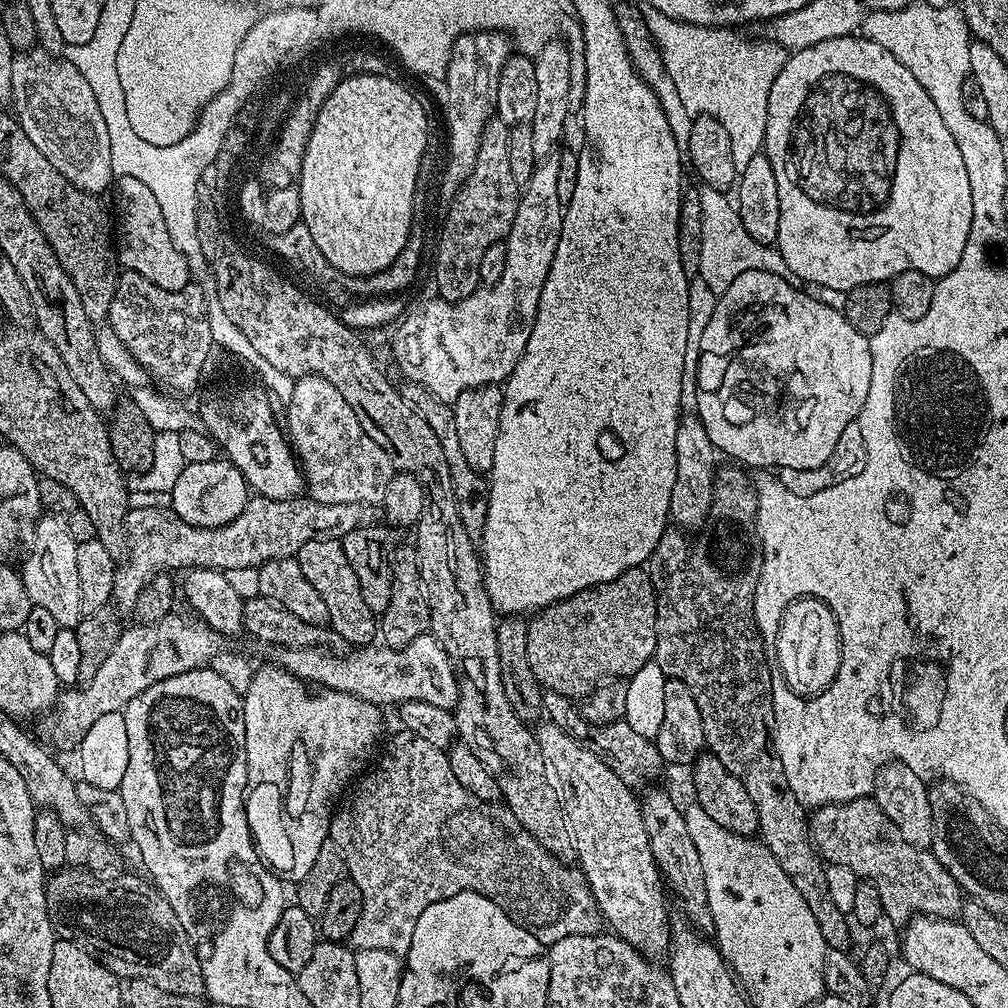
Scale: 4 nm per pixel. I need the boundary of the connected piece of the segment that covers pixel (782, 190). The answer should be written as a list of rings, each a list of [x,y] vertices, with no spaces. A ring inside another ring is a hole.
[[[853,34],[830,38],[826,42],[818,42],[800,52],[791,53],[778,78],[774,78],[774,86],[770,86],[766,138],[762,152],[770,158],[770,166],[774,166],[774,179],[778,181],[780,217],[775,247],[780,249],[787,266],[805,285],[817,284],[818,287],[829,288],[832,292],[847,294],[854,286],[891,282],[895,276],[906,270],[918,270],[927,276],[939,278],[952,275],[958,266],[966,250],[974,218],[970,174],[966,174],[962,150],[958,150],[954,134],[950,134],[946,122],[942,122],[938,106],[934,106],[930,94],[920,85],[918,78],[914,78],[914,74],[910,74],[910,70],[902,66],[902,62],[898,62],[894,54],[878,43],[865,39],[863,35]]]

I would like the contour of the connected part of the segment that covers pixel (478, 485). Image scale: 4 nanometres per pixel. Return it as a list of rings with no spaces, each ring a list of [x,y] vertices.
[[[404,382],[399,385],[399,389],[400,397],[418,414],[422,414],[422,418],[426,418],[426,426],[430,426],[430,430],[434,430],[435,436],[438,437],[438,446],[442,446],[446,466],[450,466],[450,482],[454,482],[454,502],[458,502],[458,514],[462,518],[462,526],[466,526],[466,534],[479,538],[486,526],[488,480],[481,472],[470,467],[462,455],[462,445],[458,443],[458,430],[454,426],[452,404],[431,396],[421,384]]]

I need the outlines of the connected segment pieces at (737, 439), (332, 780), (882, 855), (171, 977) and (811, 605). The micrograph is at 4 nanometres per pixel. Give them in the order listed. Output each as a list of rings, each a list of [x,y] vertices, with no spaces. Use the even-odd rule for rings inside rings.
[[[746,270],[738,275],[724,293],[718,296],[704,329],[700,332],[700,365],[696,368],[694,405],[695,415],[699,416],[702,426],[706,426],[706,434],[710,434],[710,442],[714,442],[717,453],[729,456],[737,465],[749,464],[756,470],[814,470],[821,468],[834,454],[834,446],[838,446],[838,438],[842,438],[842,430],[846,426],[857,423],[862,406],[866,402],[866,394],[870,394],[870,346],[868,340],[845,318],[839,307],[831,308],[812,296],[807,296],[799,287],[784,281],[778,274],[767,273],[766,270]]]
[[[279,666],[257,667],[242,699],[246,726],[246,766],[250,785],[244,809],[252,831],[252,841],[260,851],[261,860],[273,872],[285,881],[298,882],[306,878],[306,874],[310,874],[314,858],[318,858],[318,854],[326,846],[334,805],[341,799],[340,791],[344,787],[347,789],[365,771],[364,763],[367,762],[368,755],[372,751],[375,753],[381,743],[384,716],[380,712],[383,711],[381,705],[366,702],[354,694],[309,690],[304,681]]]
[[[721,467],[716,473],[716,485],[713,494],[716,497],[716,520],[714,521],[716,528],[712,528],[712,540],[700,540],[700,544],[690,544],[689,539],[683,540],[680,536],[667,536],[663,533],[658,546],[654,546],[654,550],[648,555],[646,571],[656,591],[656,654],[654,662],[660,667],[662,674],[667,679],[681,680],[686,682],[686,686],[690,686],[690,694],[694,694],[694,702],[698,702],[698,714],[702,714],[704,742],[707,751],[716,756],[718,762],[722,762],[722,766],[726,766],[726,770],[730,770],[730,774],[734,774],[734,778],[738,778],[738,782],[742,782],[742,786],[746,786],[746,794],[750,794],[751,800],[754,801],[754,810],[758,810],[759,839],[764,839],[764,844],[768,847],[769,854],[772,855],[769,857],[775,864],[782,866],[786,878],[790,878],[790,882],[794,882],[794,890],[798,890],[798,894],[802,894],[802,898],[806,898],[806,906],[810,906],[810,914],[814,914],[814,918],[818,922],[818,930],[822,930],[822,938],[825,938],[825,936],[844,936],[850,932],[849,917],[842,910],[838,910],[838,906],[834,906],[834,902],[830,900],[830,889],[826,887],[826,861],[828,864],[850,866],[850,870],[854,870],[854,874],[860,877],[861,881],[872,884],[874,890],[878,890],[878,895],[882,897],[882,910],[885,917],[889,921],[892,919],[894,923],[900,924],[899,926],[907,925],[913,916],[959,917],[962,912],[962,899],[960,900],[962,889],[956,883],[955,878],[944,869],[942,862],[938,862],[938,858],[931,850],[910,846],[910,842],[906,842],[906,838],[902,838],[898,826],[894,826],[894,822],[890,822],[890,818],[886,818],[886,814],[882,814],[882,806],[878,806],[878,802],[872,796],[848,800],[844,804],[821,804],[813,811],[816,813],[813,814],[812,821],[809,824],[807,818],[804,817],[805,805],[801,804],[792,787],[788,785],[786,770],[782,766],[782,758],[774,751],[772,742],[774,710],[770,707],[771,698],[768,695],[768,672],[764,668],[765,656],[760,655],[762,647],[760,644],[756,644],[756,632],[752,632],[752,612],[748,612],[748,596],[752,596],[752,580],[756,580],[756,568],[752,568],[752,572],[748,572],[748,568],[740,568],[740,560],[732,560],[732,526],[735,524],[732,492],[738,487],[735,472],[737,469],[732,468]]]
[[[71,866],[53,871],[44,886],[46,910],[50,914],[53,930],[59,939],[72,940],[82,946],[99,964],[106,966],[106,970],[125,981],[149,980],[161,990],[170,990],[170,994],[203,997],[204,979],[196,948],[190,942],[186,930],[182,930],[182,922],[178,922],[174,906],[166,902],[155,884],[140,876],[125,874],[113,880],[98,880],[90,879],[88,873]]]
[[[803,593],[804,600],[802,602],[790,602],[788,609],[784,615],[780,617],[780,629],[777,636],[777,660],[778,666],[786,680],[785,695],[789,695],[795,700],[801,700],[801,703],[807,701],[823,699],[827,696],[832,688],[832,680],[834,674],[844,666],[842,658],[838,654],[840,648],[840,638],[842,638],[842,617],[836,612],[836,608],[822,604],[822,600],[818,598],[810,598],[809,593]]]

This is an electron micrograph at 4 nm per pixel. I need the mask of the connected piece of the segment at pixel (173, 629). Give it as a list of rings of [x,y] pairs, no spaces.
[[[173,614],[153,624],[133,623],[131,627],[121,631],[118,642],[114,642],[114,650],[110,650],[94,678],[83,686],[69,687],[56,697],[50,712],[52,725],[48,728],[47,740],[53,749],[79,749],[82,738],[86,738],[86,730],[90,730],[98,718],[111,712],[123,712],[131,700],[138,698],[142,690],[154,686],[154,682],[208,666],[217,652],[218,646],[214,642],[218,640],[218,633],[196,618],[187,620],[184,616]]]

